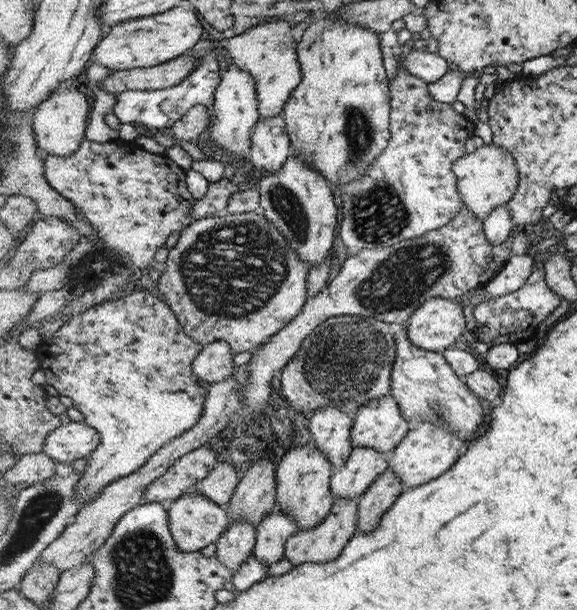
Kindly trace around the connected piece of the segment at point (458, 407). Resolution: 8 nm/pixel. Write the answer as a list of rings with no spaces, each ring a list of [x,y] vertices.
[[[407,324],[401,328],[396,334],[397,339],[397,360],[392,366],[392,388],[389,394],[395,397],[397,404],[400,405],[400,411],[404,417],[415,424],[433,423],[442,427],[449,427],[463,439],[469,440],[475,438],[475,434],[479,434],[479,424],[485,422],[485,412],[479,404],[479,396],[476,395],[465,383],[463,377],[460,377],[441,354],[419,348],[409,340]]]

